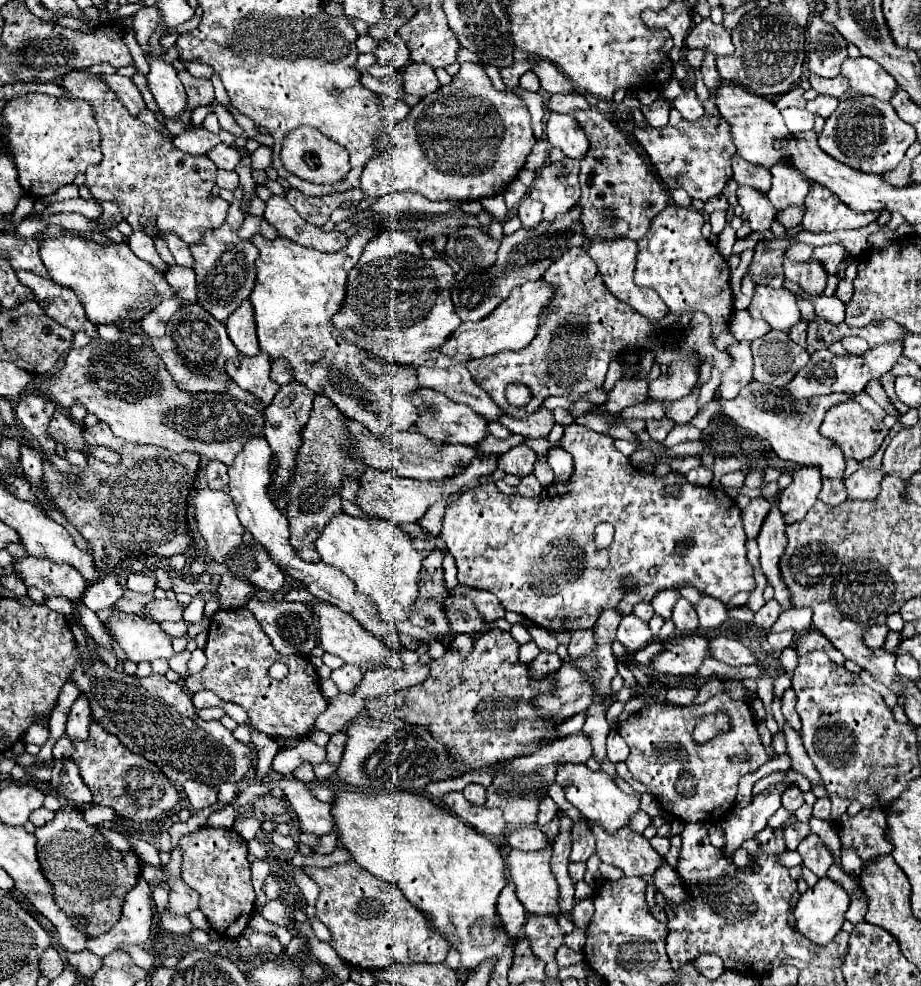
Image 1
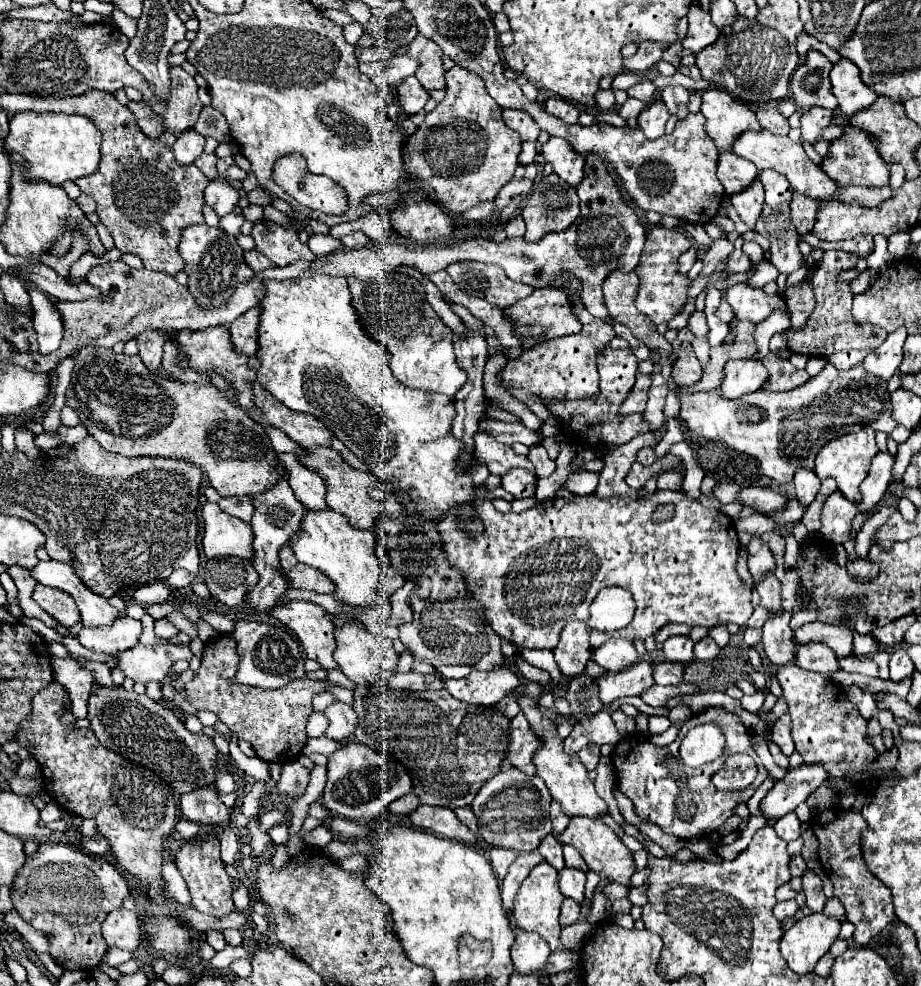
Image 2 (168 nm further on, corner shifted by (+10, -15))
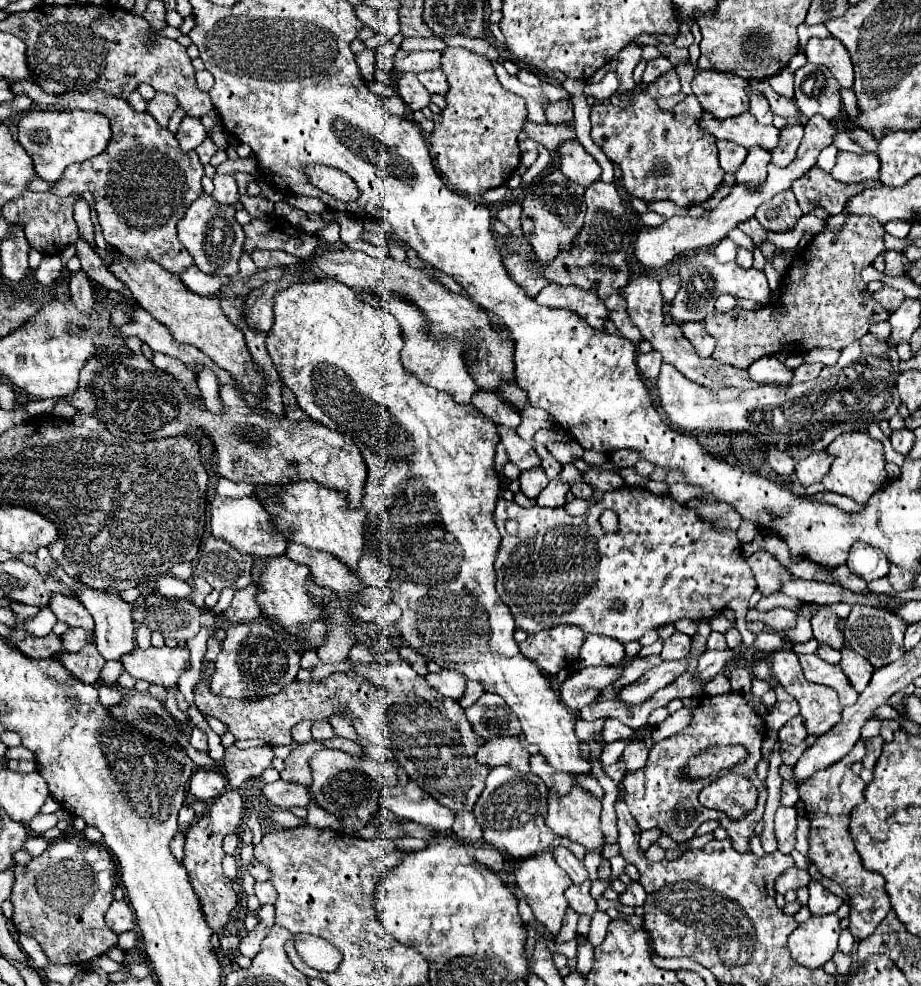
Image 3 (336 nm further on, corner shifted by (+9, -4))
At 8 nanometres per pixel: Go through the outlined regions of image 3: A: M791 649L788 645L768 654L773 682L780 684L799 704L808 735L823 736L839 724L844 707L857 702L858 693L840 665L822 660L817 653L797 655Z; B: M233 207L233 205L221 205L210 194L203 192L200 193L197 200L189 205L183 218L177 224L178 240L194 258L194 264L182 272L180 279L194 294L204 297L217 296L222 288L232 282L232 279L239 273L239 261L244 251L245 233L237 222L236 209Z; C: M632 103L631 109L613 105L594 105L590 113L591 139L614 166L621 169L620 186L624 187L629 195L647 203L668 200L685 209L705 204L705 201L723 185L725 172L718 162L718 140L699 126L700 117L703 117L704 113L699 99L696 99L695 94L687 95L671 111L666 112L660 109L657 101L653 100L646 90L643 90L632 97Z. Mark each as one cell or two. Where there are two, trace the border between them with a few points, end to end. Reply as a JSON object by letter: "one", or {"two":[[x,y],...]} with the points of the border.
{"A":{"two":[[798,655],[798,664],[803,675],[809,681],[832,687],[843,707]]},"B":{"two":[[194,262],[200,269],[210,275],[232,278]]},"C":"one"}

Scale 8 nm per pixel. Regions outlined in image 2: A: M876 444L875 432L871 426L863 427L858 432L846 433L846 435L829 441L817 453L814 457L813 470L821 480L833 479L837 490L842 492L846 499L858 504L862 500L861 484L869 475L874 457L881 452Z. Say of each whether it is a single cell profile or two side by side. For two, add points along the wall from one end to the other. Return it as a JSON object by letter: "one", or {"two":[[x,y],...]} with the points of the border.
{"A":"one"}

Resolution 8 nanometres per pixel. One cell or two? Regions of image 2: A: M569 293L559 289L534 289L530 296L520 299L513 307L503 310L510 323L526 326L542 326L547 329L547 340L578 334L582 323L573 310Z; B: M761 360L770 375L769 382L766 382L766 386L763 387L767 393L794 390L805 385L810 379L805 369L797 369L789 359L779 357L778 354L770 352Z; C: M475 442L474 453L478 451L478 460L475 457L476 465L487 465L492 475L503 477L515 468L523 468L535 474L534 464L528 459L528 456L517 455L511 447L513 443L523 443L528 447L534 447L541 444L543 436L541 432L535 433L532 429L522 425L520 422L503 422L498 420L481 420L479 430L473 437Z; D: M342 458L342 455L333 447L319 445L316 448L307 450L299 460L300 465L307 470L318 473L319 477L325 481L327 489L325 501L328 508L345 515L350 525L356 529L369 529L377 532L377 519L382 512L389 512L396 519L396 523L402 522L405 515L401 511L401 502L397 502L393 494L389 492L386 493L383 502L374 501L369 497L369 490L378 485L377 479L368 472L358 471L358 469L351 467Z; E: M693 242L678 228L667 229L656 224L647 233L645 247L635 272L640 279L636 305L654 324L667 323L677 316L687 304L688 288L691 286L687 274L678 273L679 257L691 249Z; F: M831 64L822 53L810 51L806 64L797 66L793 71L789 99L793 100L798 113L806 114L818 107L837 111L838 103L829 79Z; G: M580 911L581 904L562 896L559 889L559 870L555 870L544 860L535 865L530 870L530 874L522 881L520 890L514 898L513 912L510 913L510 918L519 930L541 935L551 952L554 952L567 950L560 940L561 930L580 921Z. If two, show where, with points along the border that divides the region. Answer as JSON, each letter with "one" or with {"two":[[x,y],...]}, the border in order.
{"A":"one","B":"one","C":{"two":[[479,430],[487,430],[500,442],[511,445]]},"D":"one","E":"one","F":"one","G":{"two":[[564,898],[558,915],[559,925],[562,928]]}}

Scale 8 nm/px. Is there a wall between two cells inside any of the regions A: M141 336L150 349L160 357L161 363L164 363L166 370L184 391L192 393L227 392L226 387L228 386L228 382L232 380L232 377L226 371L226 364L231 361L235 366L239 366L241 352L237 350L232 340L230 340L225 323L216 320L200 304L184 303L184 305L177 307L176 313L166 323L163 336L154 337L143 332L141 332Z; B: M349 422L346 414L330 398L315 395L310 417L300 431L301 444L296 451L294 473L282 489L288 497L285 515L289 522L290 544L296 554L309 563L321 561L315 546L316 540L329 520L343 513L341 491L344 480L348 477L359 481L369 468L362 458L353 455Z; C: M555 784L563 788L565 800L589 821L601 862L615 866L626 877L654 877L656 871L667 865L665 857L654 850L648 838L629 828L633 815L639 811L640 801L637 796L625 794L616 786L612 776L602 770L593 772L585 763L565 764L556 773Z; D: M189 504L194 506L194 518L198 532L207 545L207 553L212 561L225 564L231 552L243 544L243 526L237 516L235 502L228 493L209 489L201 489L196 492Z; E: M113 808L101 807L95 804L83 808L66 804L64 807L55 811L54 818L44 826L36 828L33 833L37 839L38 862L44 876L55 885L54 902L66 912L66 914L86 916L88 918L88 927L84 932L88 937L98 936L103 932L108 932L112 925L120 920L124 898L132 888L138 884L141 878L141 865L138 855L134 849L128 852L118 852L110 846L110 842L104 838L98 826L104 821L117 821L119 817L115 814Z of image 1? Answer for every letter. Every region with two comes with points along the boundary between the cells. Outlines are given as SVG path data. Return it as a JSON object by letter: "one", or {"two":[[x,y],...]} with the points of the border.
{"A":"one","B":"one","C":{"two":[[589,821],[591,820],[599,824],[609,834],[616,833],[624,826],[628,827]]},"D":"one","E":{"two":[[82,808],[83,817],[89,823],[98,825]]}}

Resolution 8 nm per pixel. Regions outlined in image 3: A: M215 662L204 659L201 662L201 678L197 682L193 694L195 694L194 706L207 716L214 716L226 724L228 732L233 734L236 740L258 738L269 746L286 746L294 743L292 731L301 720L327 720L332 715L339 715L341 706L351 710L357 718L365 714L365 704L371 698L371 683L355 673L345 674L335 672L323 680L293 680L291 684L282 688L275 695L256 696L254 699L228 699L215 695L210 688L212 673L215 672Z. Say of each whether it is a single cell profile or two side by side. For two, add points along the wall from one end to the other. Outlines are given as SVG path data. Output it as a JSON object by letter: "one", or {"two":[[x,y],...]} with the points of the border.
{"A":"one"}

